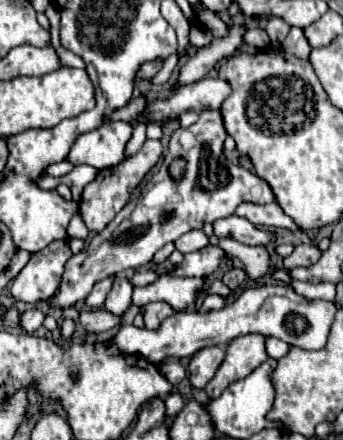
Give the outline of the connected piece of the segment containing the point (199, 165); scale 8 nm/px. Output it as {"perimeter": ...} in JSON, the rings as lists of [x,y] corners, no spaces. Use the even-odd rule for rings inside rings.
{"perimeter":[[[218,110],[202,112],[200,120],[192,124],[188,132],[192,132],[196,138],[194,146],[186,150],[176,138],[172,138],[168,156],[164,158],[166,162],[172,162],[176,156],[186,158],[186,174],[180,180],[174,180],[168,174],[168,166],[160,166],[160,170],[144,186],[142,198],[136,204],[136,212],[126,216],[116,230],[104,230],[102,234],[96,234],[80,254],[74,254],[72,260],[68,260],[60,290],[54,296],[54,306],[72,306],[84,300],[98,280],[120,274],[128,268],[146,266],[164,244],[178,240],[182,234],[194,228],[202,228],[204,222],[232,216],[242,202],[270,204],[276,200],[266,180],[242,166],[226,162],[222,144],[228,134],[222,126],[222,116]]]}

